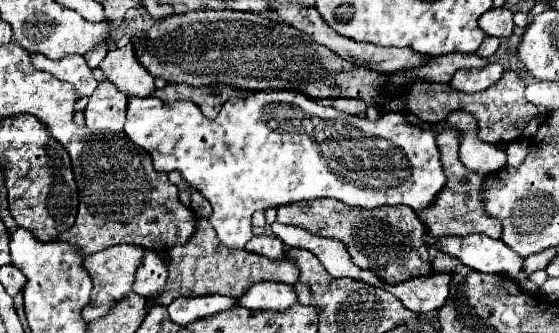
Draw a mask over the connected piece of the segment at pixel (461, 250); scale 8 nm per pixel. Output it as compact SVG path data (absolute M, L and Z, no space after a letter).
M426 235L426 243L436 245L480 273L500 273L514 281L528 279L528 273L524 275L524 259L500 239L490 239L488 235L436 239Z

